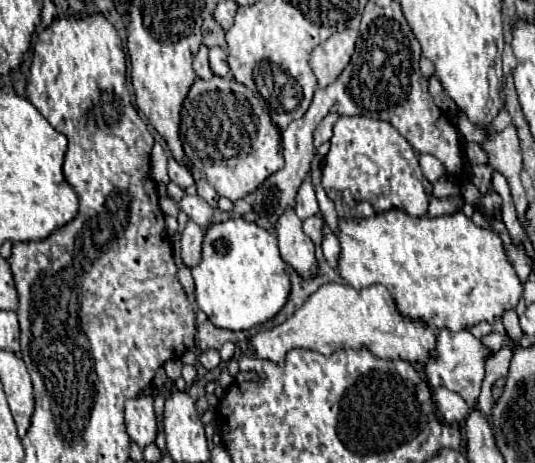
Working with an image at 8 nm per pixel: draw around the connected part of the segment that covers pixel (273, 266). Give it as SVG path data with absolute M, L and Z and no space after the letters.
M226 219L206 229L202 259L192 267L198 307L222 329L252 329L272 319L288 299L290 277L272 233L244 219Z

